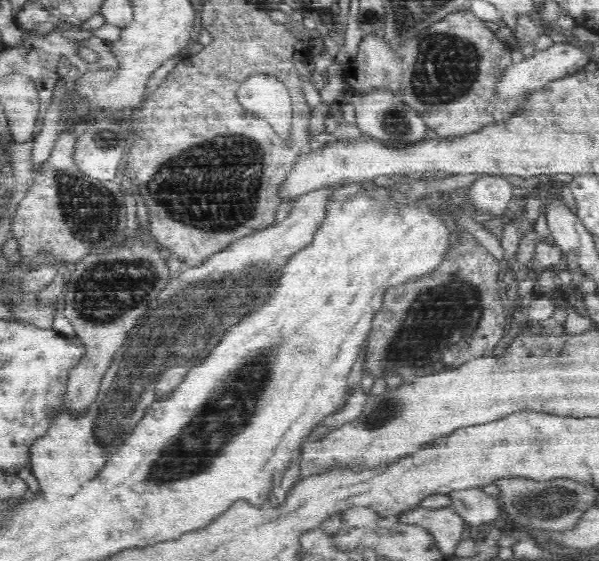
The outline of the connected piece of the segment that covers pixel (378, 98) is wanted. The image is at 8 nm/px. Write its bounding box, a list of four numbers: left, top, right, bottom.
[345,90,428,150]

